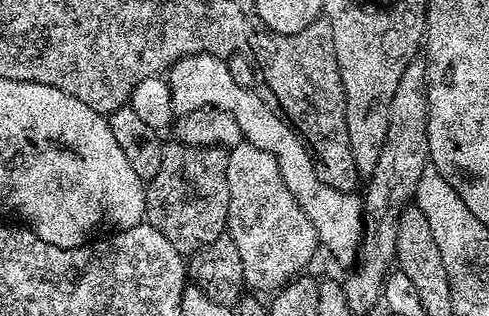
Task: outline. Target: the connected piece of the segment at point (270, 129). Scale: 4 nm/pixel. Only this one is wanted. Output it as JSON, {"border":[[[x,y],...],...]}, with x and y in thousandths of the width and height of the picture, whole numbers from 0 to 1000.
{"border":[[[389,171],[372,184],[348,212],[344,256],[358,364],[415,348],[419,335],[456,348],[491,392],[501,446],[524,456],[524,468],[540,468],[540,481],[556,481],[564,519],[573,519],[573,557],[581,557],[589,608],[597,608],[605,646],[622,658],[622,684],[638,696],[656,788],[669,791],[706,848],[726,839],[744,725],[742,630],[712,601],[671,595],[671,582],[646,557],[646,532],[618,437],[579,373],[564,367],[548,329],[540,329],[526,282],[483,266],[474,228],[466,228],[460,193],[444,171]]]}

